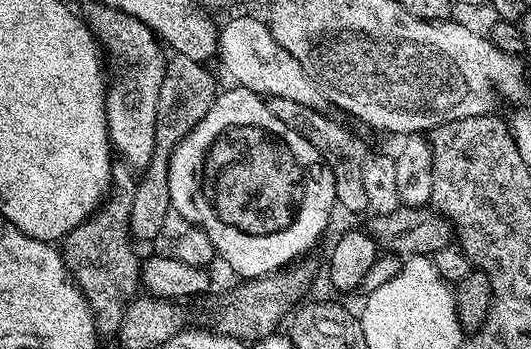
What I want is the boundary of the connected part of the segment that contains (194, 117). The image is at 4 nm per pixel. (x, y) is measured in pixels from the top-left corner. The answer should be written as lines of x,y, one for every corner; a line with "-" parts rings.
174,54
166,63
164,80
160,84
160,104
156,104
156,148
149,168
137,179
134,188
130,232
135,239
156,237
165,228
166,217
171,217
168,192
170,153
197,122
204,120
216,97
214,78
206,69
205,65
188,60
183,54

